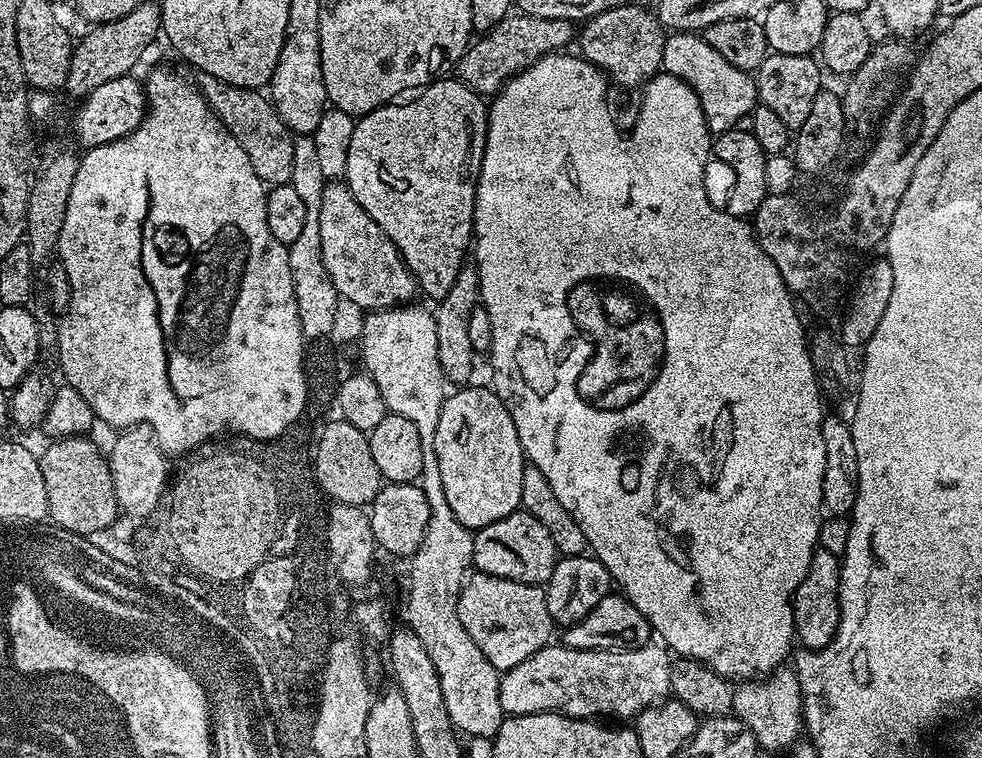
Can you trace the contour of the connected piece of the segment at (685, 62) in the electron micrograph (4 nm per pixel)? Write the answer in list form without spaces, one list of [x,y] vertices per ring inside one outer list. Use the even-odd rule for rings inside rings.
[[[676,32],[664,42],[663,71],[685,80],[695,90],[708,123],[708,131],[719,134],[737,127],[743,118],[751,117],[758,104],[756,81],[749,73],[736,69],[717,50],[708,45],[703,35]]]

